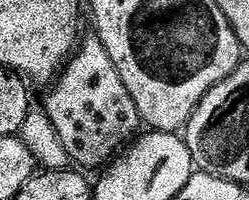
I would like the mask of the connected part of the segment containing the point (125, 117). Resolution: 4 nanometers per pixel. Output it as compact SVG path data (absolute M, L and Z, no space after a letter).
M89 34L80 41L79 47L69 58L69 63L61 70L60 76L48 89L45 96L43 110L47 118L51 118L51 126L59 134L59 142L67 146L67 154L74 165L85 168L97 168L101 170L106 167L138 135L142 127L141 115L131 98L127 94L127 86L123 86L123 78L119 78L119 70L115 70L115 62L111 62L111 54L103 46L103 42L96 35Z

